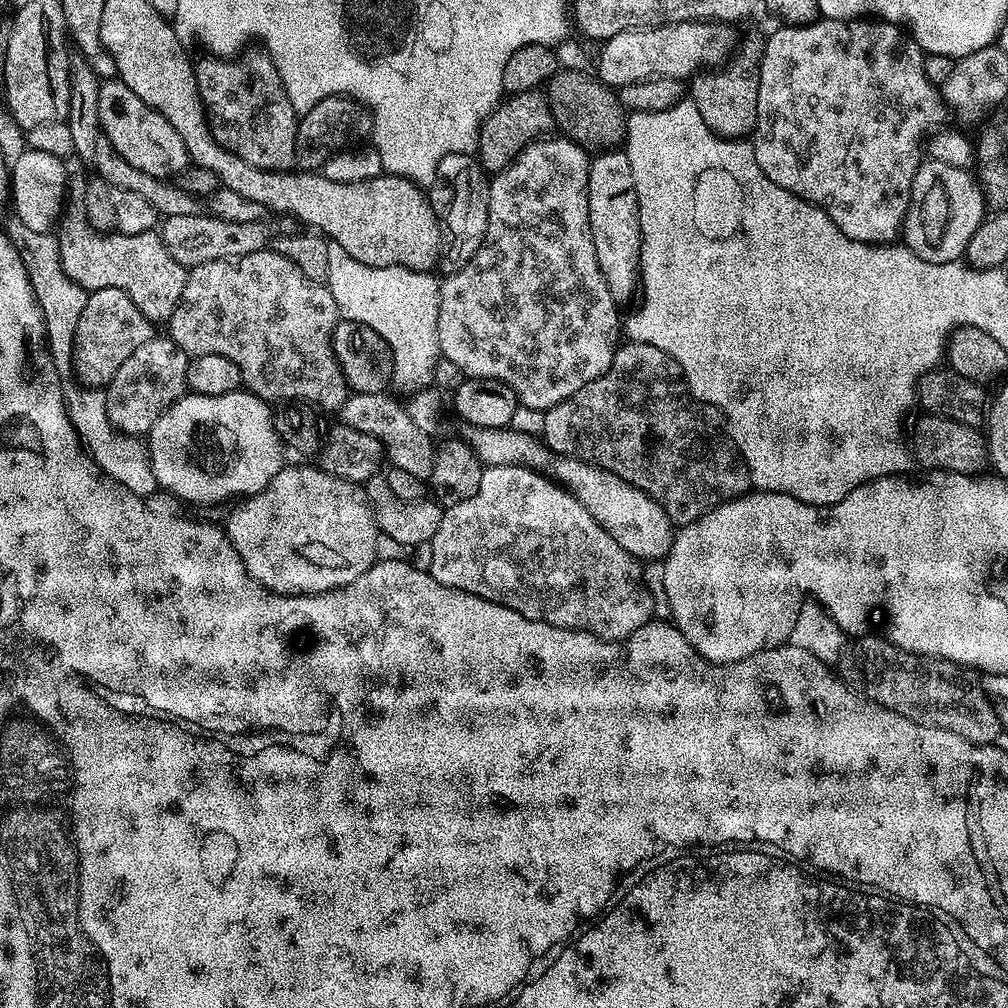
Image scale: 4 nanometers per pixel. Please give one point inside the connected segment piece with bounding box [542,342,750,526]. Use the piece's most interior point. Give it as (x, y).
(639, 420)

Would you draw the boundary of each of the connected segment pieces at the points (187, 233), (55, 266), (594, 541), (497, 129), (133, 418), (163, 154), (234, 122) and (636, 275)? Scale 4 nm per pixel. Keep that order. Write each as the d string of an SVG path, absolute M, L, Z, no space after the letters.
M180 214L178 217L163 217L158 231L170 258L191 270L202 262L234 260L251 252L261 252L269 243L268 232L262 225L260 220L222 222L207 214Z
M12 218L6 225L8 237L12 244L20 252L22 262L28 271L30 286L36 295L42 314L44 325L48 335L48 347L52 349L52 359L60 362L62 358L72 355L72 335L78 326L78 318L88 301L88 292L79 284L76 276L66 274L60 257L60 247L52 232L39 232L29 230L20 220Z
M488 466L482 474L482 482L478 486L478 494L466 498L462 502L444 508L444 517L438 526L438 534L432 539L434 546L434 562L431 574L435 580L442 582L442 586L457 588L463 592L474 594L478 598L486 598L495 604L506 606L518 614L522 614L531 620L546 622L550 626L568 628L572 632L588 632L591 636L597 636L600 640L624 640L634 630L646 626L653 619L652 599L648 593L648 587L644 585L644 568L641 561L631 556L590 514L584 506L569 493L567 488L556 483L545 473L535 472L532 468L522 466Z
M533 90L509 95L484 119L484 125L480 128L479 162L489 174L501 172L516 159L524 147L547 137L551 133L548 131L553 131L553 128L552 111L543 91Z
M153 335L150 342L142 342L142 346L138 346L138 350L134 350L134 354L130 354L130 358L126 358L126 362L122 362L122 366L118 366L118 374L114 374L114 378L103 389L104 408L102 404L102 412L108 415L108 420L113 429L123 432L125 436L134 436L137 438L147 437L150 429L154 426L154 422L158 422L161 414L170 407L175 400L179 400L186 392L186 370L188 369L189 356L179 348L176 343L167 335Z
M118 78L101 83L97 114L103 139L134 169L159 178L174 178L189 167L190 161L178 130L174 130L158 110L146 106L146 102L142 102L142 98Z
M261 51L248 55L233 60L204 58L208 60L195 65L196 85L208 114L208 124L216 141L238 154L242 162L271 172L287 172L296 158L298 113L282 86L275 64Z
M613 150L599 153L588 166L588 213L590 234L594 238L594 254L598 254L598 266L610 294L618 306L625 306L637 299L641 291L640 251L642 230L640 229L640 207L634 186L634 170L630 170L627 151Z

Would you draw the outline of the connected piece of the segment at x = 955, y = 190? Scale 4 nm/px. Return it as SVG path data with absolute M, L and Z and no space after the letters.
M928 158L921 163L912 179L908 209L902 223L902 244L926 262L945 264L951 260L960 260L967 253L970 238L974 238L974 230L978 230L985 218L986 205L973 173L967 168L946 166L946 162Z

